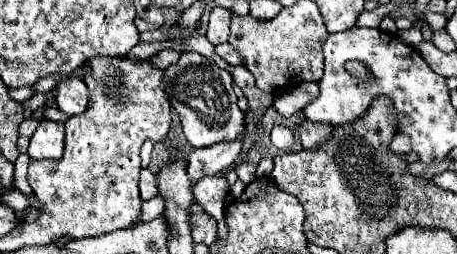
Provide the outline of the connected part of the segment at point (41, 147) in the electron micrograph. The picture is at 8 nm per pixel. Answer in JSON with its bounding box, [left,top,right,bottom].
[29,119,65,159]

